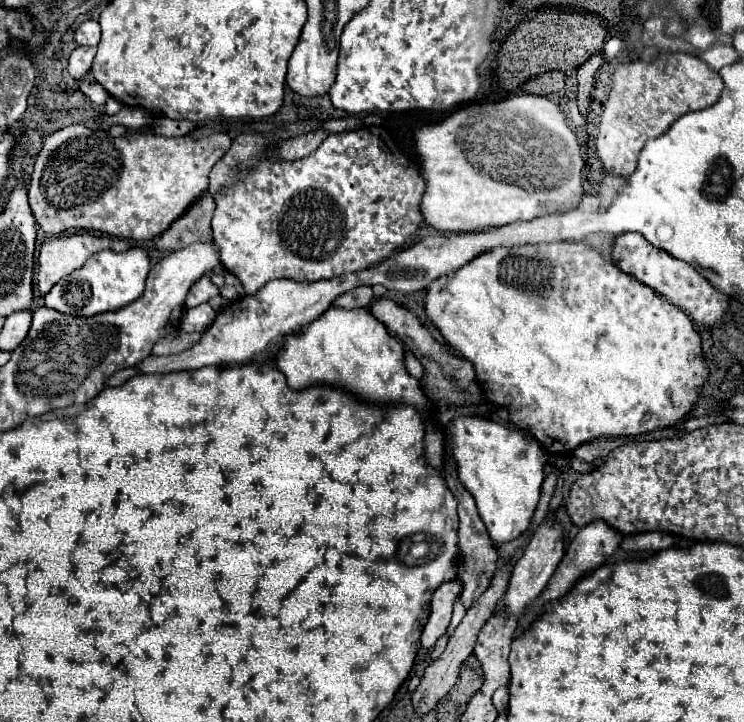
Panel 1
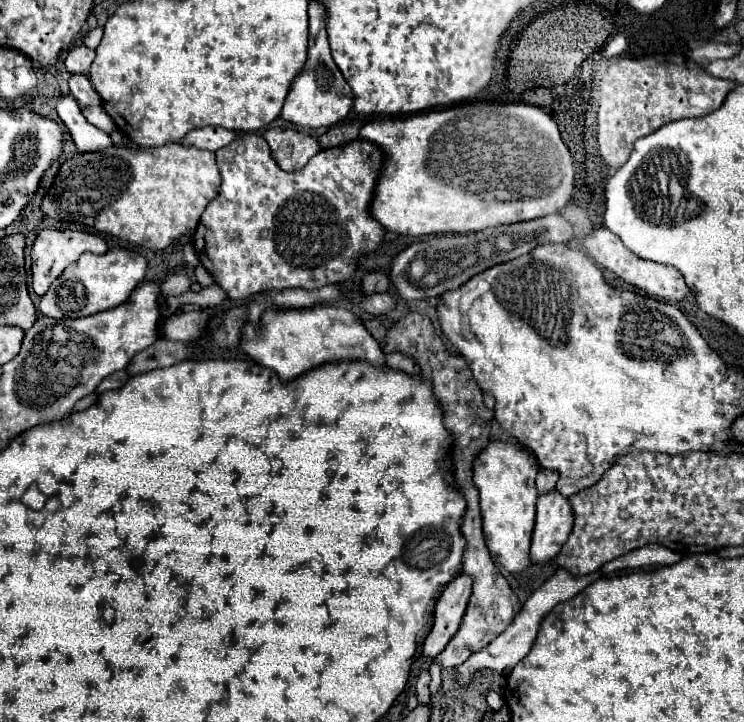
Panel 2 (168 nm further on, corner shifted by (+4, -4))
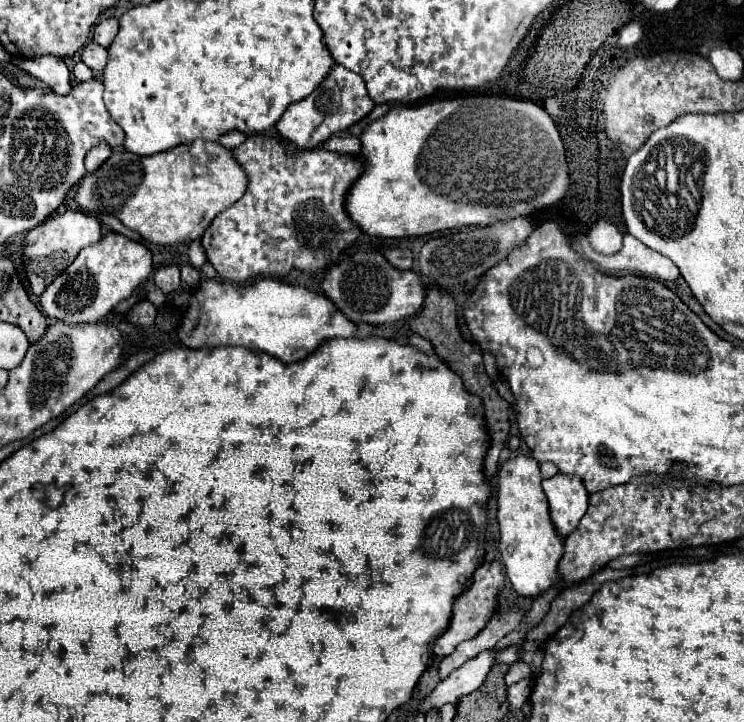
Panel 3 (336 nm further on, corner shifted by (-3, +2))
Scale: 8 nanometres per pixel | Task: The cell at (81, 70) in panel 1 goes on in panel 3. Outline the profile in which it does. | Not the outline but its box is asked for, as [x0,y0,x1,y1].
[81,41,107,73]

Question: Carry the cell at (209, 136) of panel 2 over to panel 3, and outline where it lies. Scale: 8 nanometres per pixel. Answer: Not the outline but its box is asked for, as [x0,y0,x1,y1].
[219,131,247,149]

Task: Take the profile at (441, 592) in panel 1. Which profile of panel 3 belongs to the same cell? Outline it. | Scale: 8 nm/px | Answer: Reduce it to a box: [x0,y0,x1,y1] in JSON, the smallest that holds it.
[433,561,505,657]

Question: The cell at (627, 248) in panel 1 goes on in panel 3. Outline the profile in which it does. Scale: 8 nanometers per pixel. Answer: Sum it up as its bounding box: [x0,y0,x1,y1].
[575,233,679,283]

